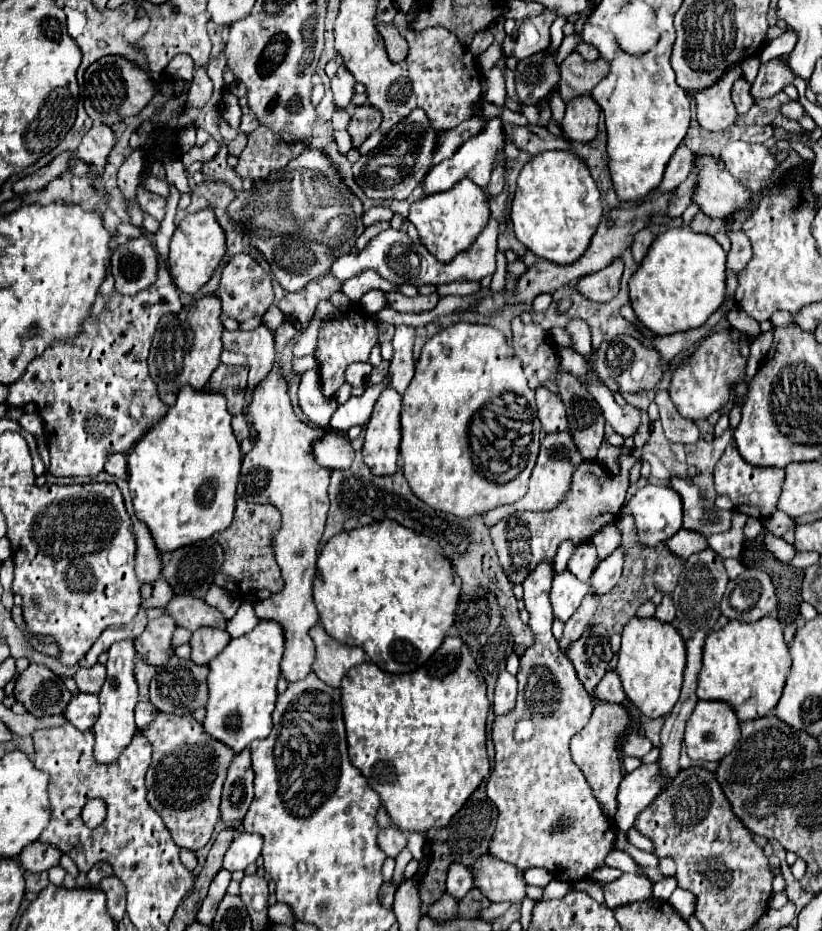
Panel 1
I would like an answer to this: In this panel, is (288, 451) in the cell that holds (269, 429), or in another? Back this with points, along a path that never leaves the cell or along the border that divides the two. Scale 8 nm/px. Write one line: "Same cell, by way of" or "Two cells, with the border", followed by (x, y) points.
Same cell, by way of (272, 423), (288, 442)

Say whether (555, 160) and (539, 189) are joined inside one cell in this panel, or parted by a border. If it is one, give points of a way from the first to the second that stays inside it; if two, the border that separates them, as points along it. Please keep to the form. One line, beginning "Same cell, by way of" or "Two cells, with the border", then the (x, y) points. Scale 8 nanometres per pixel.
Same cell, by way of (553, 177)

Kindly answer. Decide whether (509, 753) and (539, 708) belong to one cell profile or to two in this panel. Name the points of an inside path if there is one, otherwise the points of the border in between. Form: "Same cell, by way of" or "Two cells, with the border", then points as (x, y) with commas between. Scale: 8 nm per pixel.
Same cell, by way of (510, 721)

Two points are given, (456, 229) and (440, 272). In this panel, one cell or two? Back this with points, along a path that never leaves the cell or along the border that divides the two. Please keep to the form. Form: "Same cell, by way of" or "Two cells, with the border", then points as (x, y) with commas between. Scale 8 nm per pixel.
Two cells, with the border (424, 246), (440, 261), (450, 262), (456, 255), (466, 251), (475, 243), (475, 240), (485, 230), (488, 221), (492, 218)

